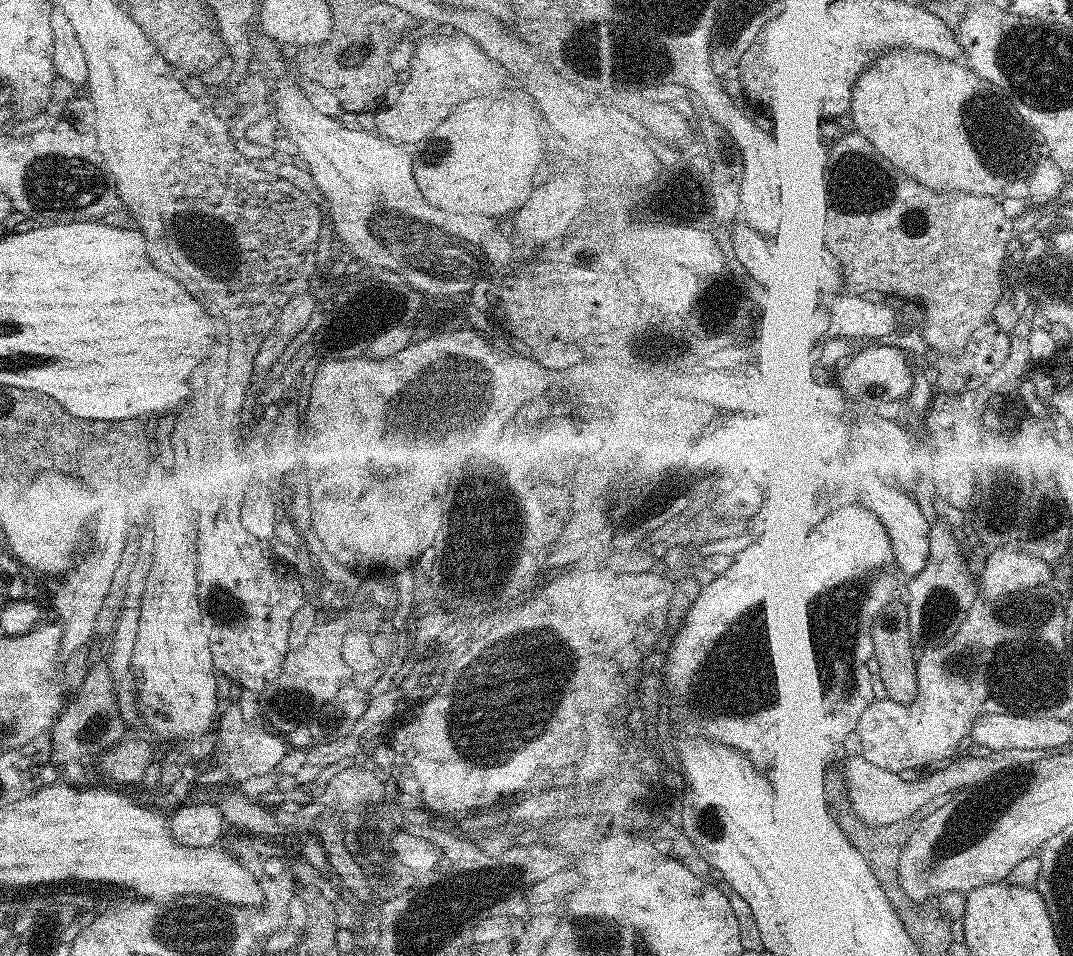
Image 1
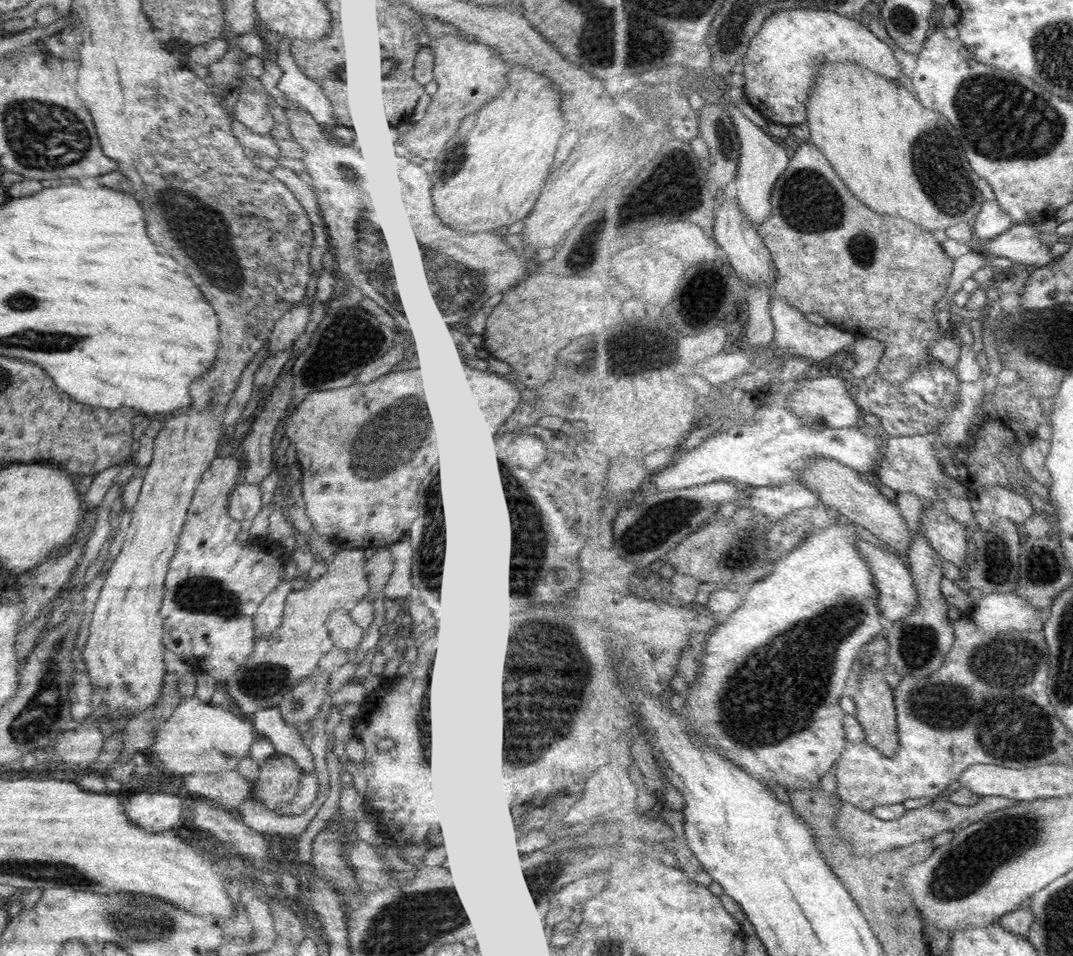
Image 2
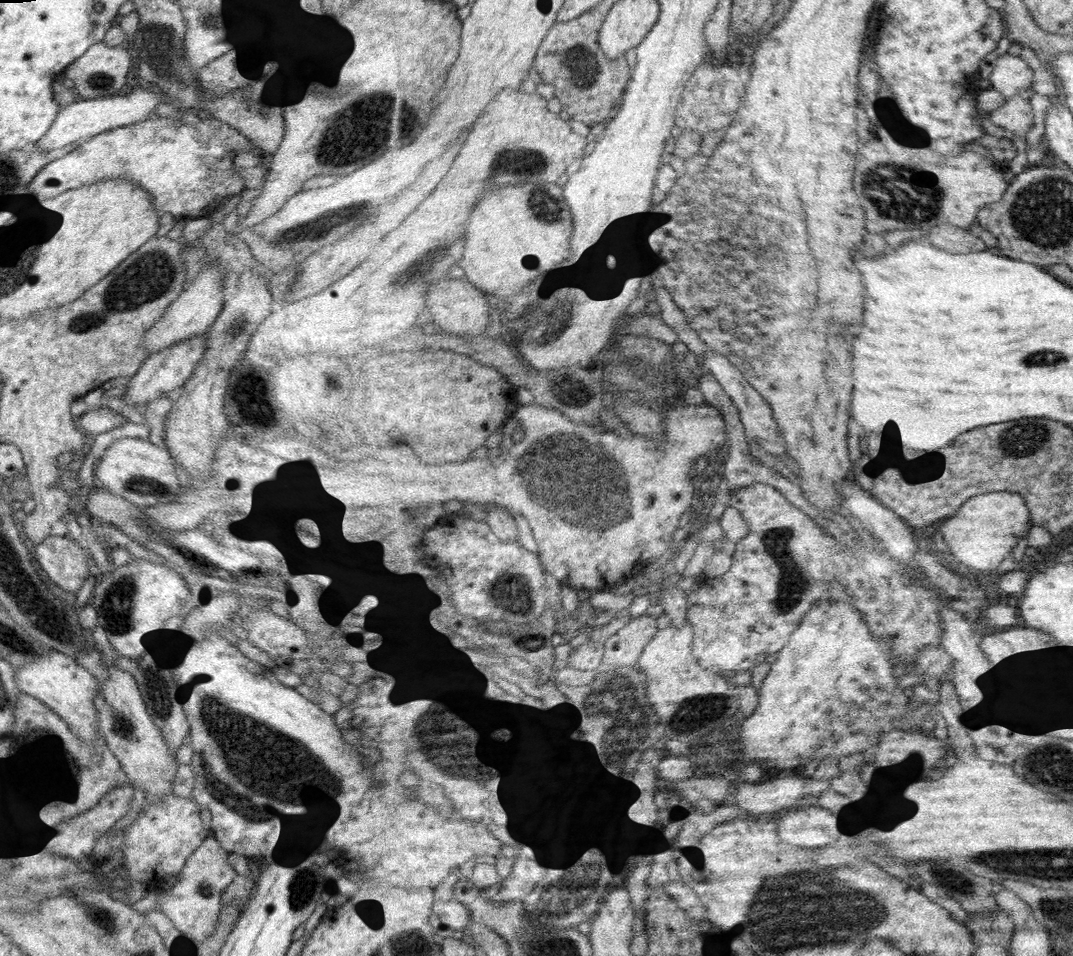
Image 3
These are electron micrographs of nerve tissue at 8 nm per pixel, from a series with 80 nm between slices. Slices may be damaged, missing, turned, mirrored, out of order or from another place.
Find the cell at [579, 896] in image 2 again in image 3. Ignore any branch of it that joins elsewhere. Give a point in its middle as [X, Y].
[454, 914]

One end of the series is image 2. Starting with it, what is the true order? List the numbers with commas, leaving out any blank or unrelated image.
2, 1, 3

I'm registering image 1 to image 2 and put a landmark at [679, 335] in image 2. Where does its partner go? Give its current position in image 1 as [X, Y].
[699, 333]

